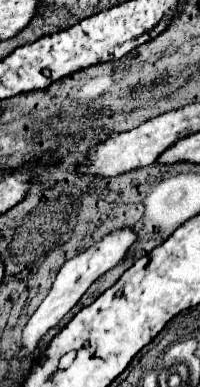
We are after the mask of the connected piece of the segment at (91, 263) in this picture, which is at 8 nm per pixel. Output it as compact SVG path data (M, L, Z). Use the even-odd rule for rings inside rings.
M130 226L118 228L118 230L110 232L108 236L104 236L102 240L94 242L92 246L88 246L86 250L82 250L78 256L70 258L70 260L60 268L60 272L58 272L58 276L56 276L56 280L54 280L54 284L52 284L48 296L42 300L42 304L38 306L38 310L32 314L30 322L28 322L26 328L24 328L24 346L22 346L22 350L18 352L18 358L30 354L30 352L36 348L36 344L40 342L40 338L42 338L52 326L56 326L56 324L72 310L72 306L80 300L80 296L88 290L88 286L90 286L96 278L100 278L104 272L108 272L110 268L114 268L114 266L126 256L128 248L130 248L130 246L134 244L134 240L136 240L136 234L138 234L136 228L130 228Z

